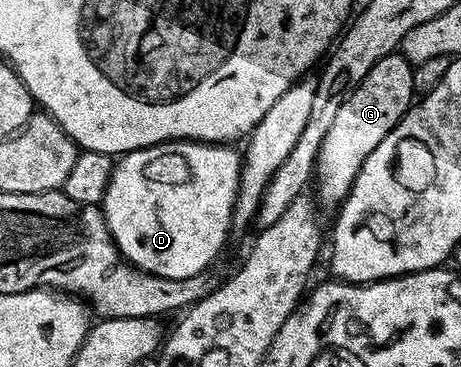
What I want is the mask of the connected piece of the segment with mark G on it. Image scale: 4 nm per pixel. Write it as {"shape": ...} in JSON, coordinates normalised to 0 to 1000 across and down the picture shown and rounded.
{"shape":[[[872,147],[829,158],[807,183],[803,202],[785,213],[759,267],[742,278],[742,300],[725,311],[725,335],[716,341],[707,376],[698,376],[681,471],[681,534],[701,564],[705,556],[718,572],[735,569],[768,507],[768,485],[781,471],[785,441],[794,441],[811,398],[855,354],[859,335],[894,292],[894,196],[896,177]]]}

